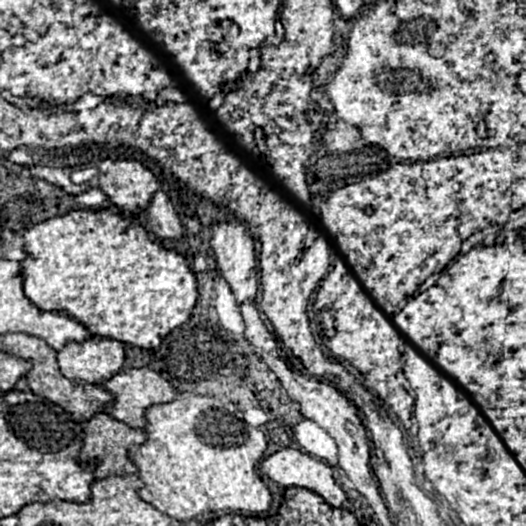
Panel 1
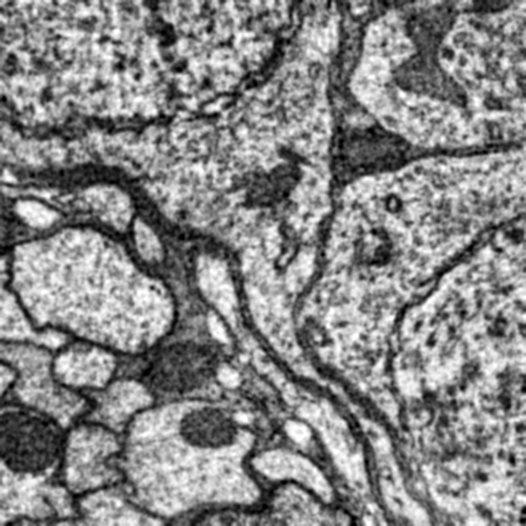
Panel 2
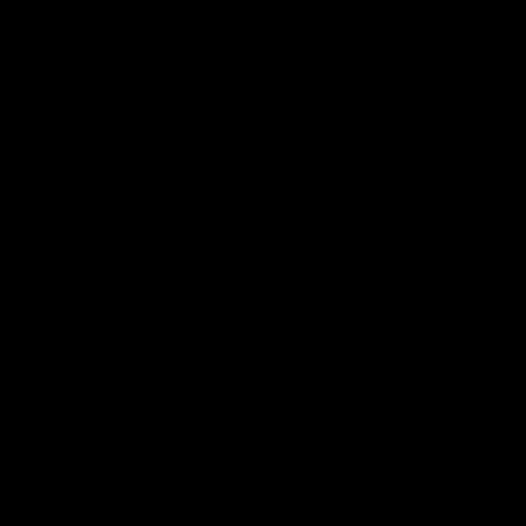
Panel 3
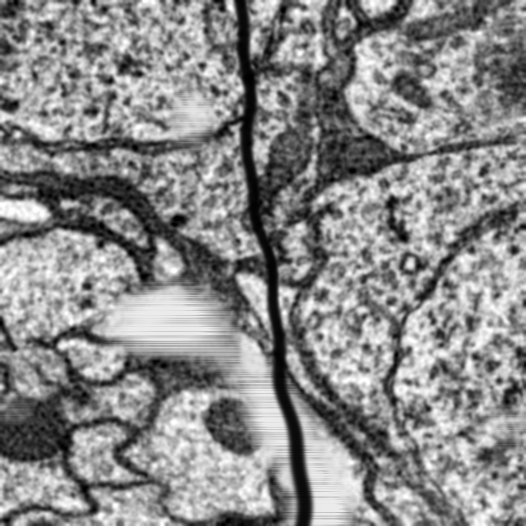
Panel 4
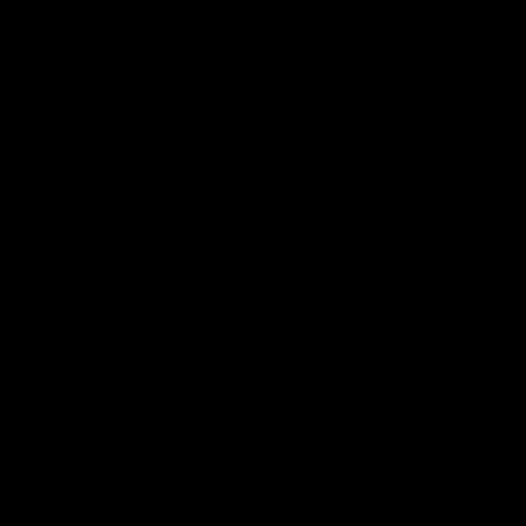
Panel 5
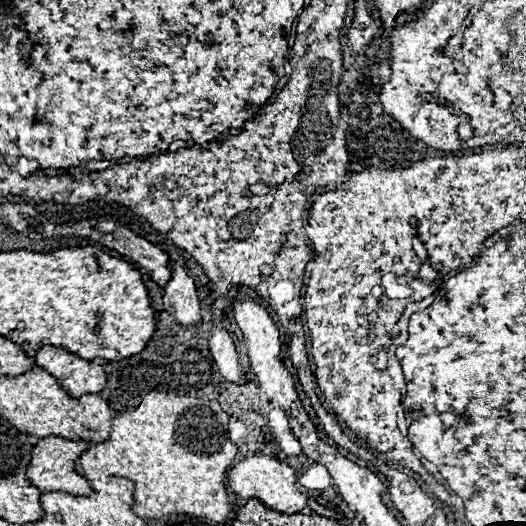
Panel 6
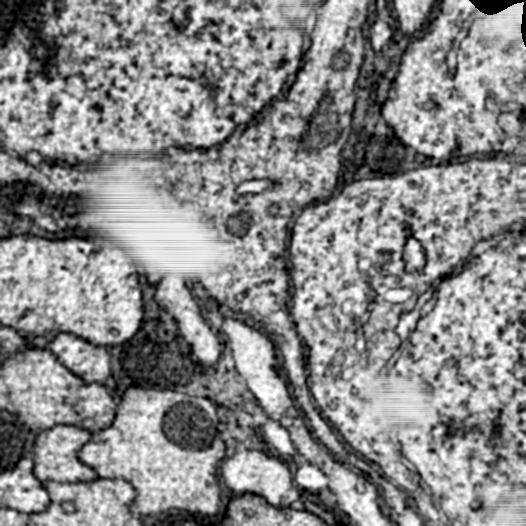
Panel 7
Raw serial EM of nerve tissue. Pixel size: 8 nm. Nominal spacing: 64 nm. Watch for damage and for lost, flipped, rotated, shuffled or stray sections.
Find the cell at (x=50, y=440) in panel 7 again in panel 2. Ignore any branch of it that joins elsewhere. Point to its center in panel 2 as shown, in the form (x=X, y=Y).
(x=86, y=450)

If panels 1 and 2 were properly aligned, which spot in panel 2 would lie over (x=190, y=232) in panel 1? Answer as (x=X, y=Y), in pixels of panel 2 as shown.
(x=170, y=244)

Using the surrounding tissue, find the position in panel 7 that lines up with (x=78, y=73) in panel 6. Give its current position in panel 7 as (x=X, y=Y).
(x=87, y=72)

